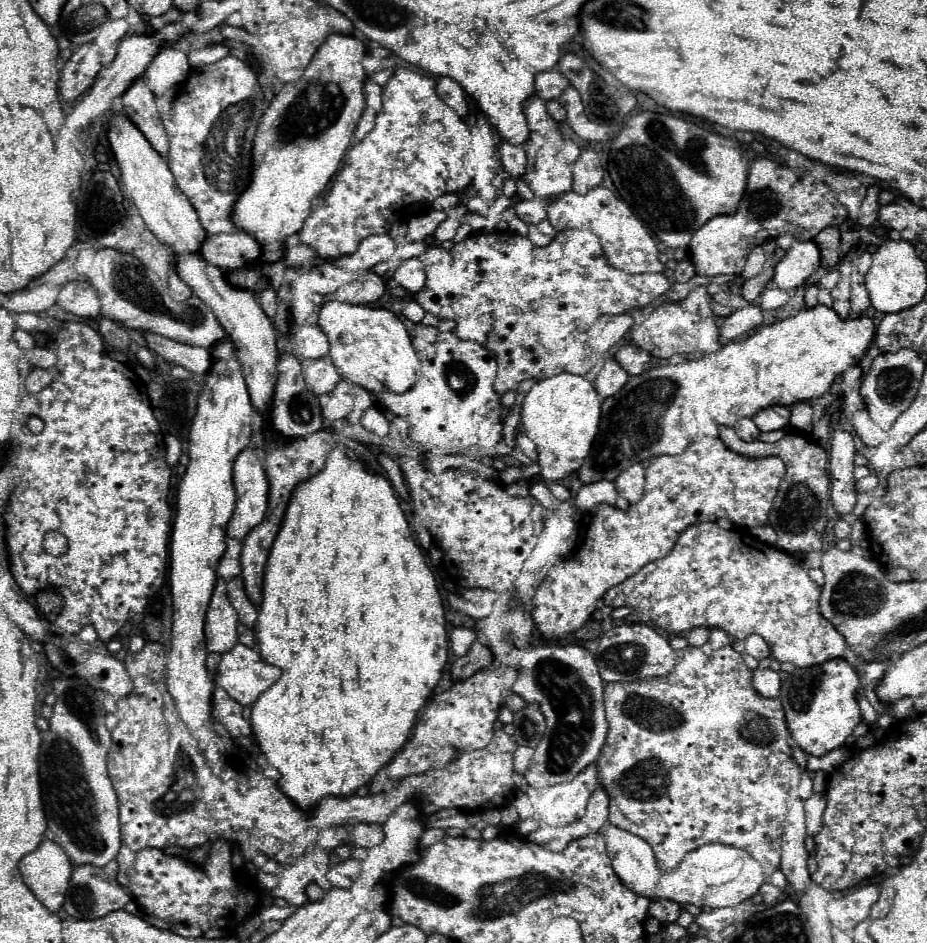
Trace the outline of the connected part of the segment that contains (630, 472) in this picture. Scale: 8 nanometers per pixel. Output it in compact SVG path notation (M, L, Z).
M636 463L630 469L626 469L616 481L614 481L618 493L630 501L630 503L638 503L642 499L644 493L644 465Z

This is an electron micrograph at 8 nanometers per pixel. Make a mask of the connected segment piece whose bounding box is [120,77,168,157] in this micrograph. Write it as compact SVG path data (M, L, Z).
M142 77L136 79L120 97L124 103L122 115L126 115L150 141L150 145L166 157L168 153L168 137L164 125L158 115L158 107L154 101L154 93L144 85Z

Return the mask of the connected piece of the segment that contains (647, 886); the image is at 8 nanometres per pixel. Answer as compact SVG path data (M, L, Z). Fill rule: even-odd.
M604 825L602 835L606 841L606 851L612 859L612 869L618 879L634 893L654 897L654 887L662 877L656 865L652 847L638 835L624 831L614 825Z

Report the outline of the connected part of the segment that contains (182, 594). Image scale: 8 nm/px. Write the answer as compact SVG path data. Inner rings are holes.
M228 337L218 341L210 351L212 365L204 375L196 415L188 433L187 454L190 461L182 481L178 483L177 506L169 542L168 580L174 605L166 683L180 717L190 729L198 729L210 721L210 695L214 683L206 669L208 651L204 639L204 619L216 583L216 567L226 549L226 525L236 507L232 465L236 455L250 445L254 415L246 381Z

